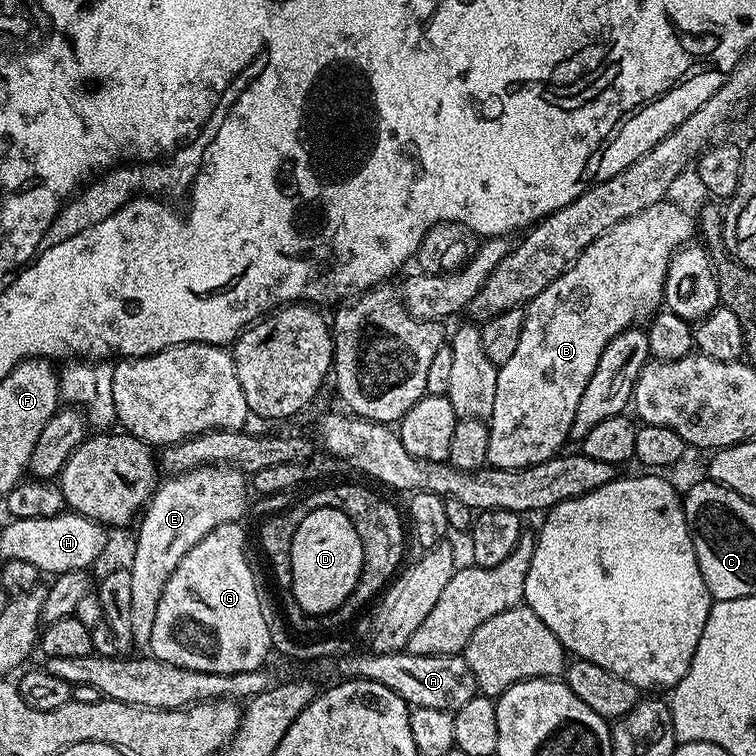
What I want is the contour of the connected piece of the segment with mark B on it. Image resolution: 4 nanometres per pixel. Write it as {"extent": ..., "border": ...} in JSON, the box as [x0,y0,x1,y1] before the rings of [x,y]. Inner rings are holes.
{"extent":[487,202,694,468],"border":[[[669,202],[650,206],[630,218],[618,222],[618,226],[606,230],[606,234],[602,234],[594,242],[590,242],[590,246],[586,246],[584,253],[561,276],[554,278],[554,282],[550,282],[550,286],[546,286],[546,290],[542,290],[542,294],[538,294],[538,298],[534,298],[526,305],[522,338],[518,341],[518,350],[514,350],[510,362],[501,364],[498,368],[498,391],[494,394],[494,414],[492,419],[487,421],[488,433],[490,434],[487,463],[491,467],[529,468],[538,462],[546,462],[551,456],[557,455],[563,449],[560,447],[564,443],[569,443],[572,435],[572,423],[578,410],[578,402],[582,402],[582,390],[586,390],[586,382],[590,382],[590,374],[594,374],[594,366],[598,366],[598,358],[602,358],[602,350],[606,350],[608,343],[618,334],[625,332],[627,328],[633,327],[637,322],[647,321],[661,311],[664,304],[664,283],[668,273],[668,264],[672,261],[672,256],[676,251],[685,247],[693,239],[692,232],[694,236],[694,220],[687,211]]]}

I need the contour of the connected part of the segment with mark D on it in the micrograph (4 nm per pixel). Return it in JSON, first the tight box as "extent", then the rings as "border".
{"extent":[290,508,364,616],"border":[[[315,508],[308,512],[298,530],[292,535],[290,546],[292,563],[291,599],[302,606],[304,612],[321,616],[333,612],[354,590],[360,581],[360,571],[364,565],[362,542],[354,522],[342,510],[337,508]]]}

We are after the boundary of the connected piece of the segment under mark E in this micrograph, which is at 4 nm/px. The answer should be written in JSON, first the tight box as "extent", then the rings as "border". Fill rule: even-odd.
{"extent":[128,464,250,650],"border":[[[204,464],[201,468],[195,468],[189,472],[169,475],[167,479],[165,484],[163,481],[153,492],[151,500],[148,501],[139,517],[140,529],[135,529],[134,532],[136,540],[134,560],[128,568],[130,574],[130,634],[133,645],[140,650],[147,649],[152,643],[158,602],[162,602],[162,590],[170,574],[178,570],[178,562],[182,562],[182,558],[186,558],[188,551],[198,542],[202,542],[202,538],[206,538],[210,530],[223,524],[243,521],[244,511],[248,508],[248,496],[250,497],[250,488],[246,483],[245,473],[227,464]]]}

